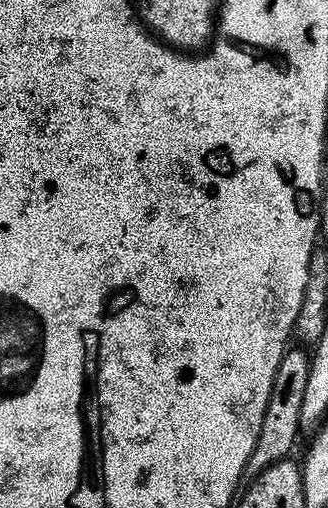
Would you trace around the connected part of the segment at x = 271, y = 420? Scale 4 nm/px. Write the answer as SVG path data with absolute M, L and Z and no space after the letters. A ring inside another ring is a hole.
M294 348L287 349L272 380L272 392L268 396L268 408L264 412L264 424L260 424L260 436L256 440L256 448L252 448L252 456L248 456L248 464L242 473L243 479L253 480L270 465L291 457L290 449L302 430L300 404L304 404L304 384L308 384L309 371L310 354Z

